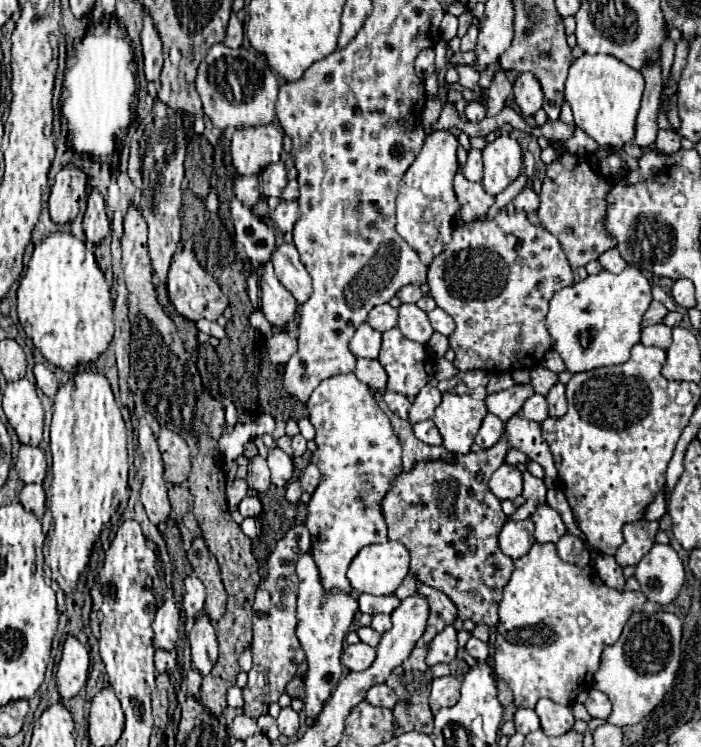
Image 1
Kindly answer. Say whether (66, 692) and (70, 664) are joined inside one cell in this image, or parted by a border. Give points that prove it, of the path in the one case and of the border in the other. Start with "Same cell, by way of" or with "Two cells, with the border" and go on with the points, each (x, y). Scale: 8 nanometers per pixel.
Same cell, by way of (65, 678)

